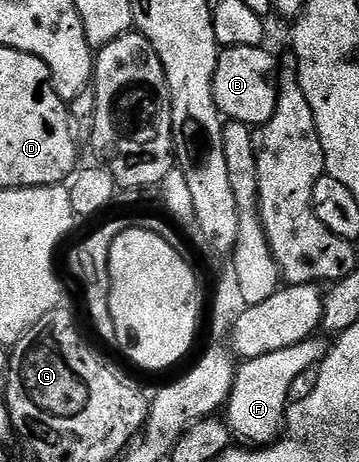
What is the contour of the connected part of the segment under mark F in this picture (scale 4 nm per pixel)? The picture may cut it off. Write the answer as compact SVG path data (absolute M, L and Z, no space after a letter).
M309 338L298 342L294 346L286 346L286 350L274 350L270 354L262 354L262 358L243 361L237 367L236 377L232 383L232 392L228 395L226 405L226 423L231 435L236 436L241 445L244 446L267 446L277 439L278 433L286 423L286 409L290 403L288 398L288 387L304 370L316 368L320 361L328 355L330 347L329 341L320 340L321 338Z

